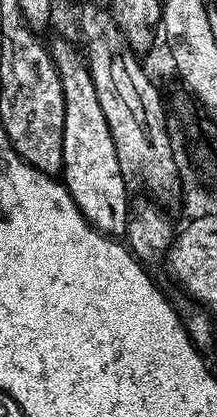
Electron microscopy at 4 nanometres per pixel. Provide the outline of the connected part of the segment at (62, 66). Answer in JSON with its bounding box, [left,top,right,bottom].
[50,39,130,237]

